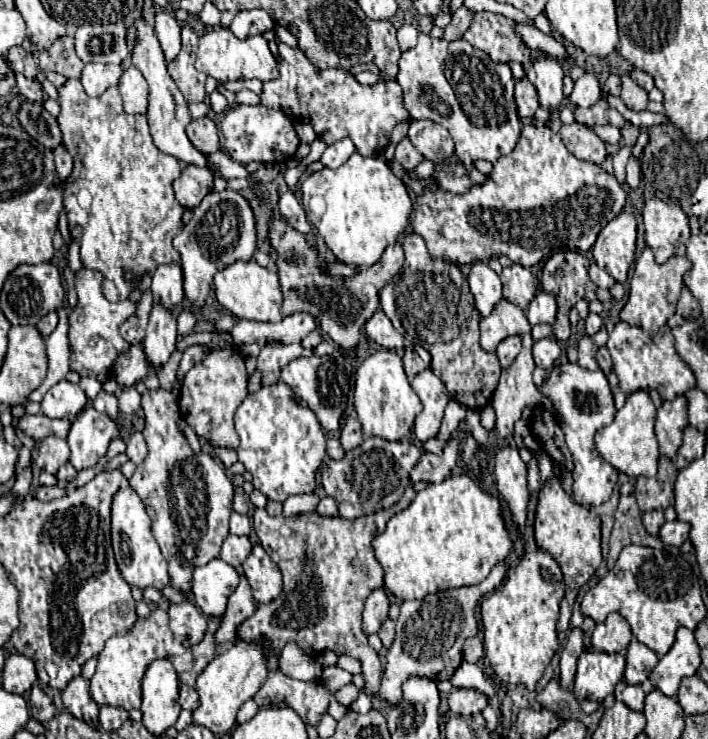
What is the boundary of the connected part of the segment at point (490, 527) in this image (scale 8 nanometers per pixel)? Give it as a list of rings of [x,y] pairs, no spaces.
[[[451,475],[441,483],[427,485],[417,493],[413,503],[397,513],[385,533],[373,539],[375,557],[385,571],[385,589],[397,599],[423,599],[429,593],[479,585],[495,565],[507,559],[513,549],[513,531],[505,521],[505,505],[497,495],[491,495],[477,479],[469,475]]]

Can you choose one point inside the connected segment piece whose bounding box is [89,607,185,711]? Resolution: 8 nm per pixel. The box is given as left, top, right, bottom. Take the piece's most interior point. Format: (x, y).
(117, 681)

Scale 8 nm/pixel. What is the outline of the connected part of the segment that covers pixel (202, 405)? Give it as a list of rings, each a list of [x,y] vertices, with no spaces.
[[[237,347],[213,349],[209,355],[193,365],[185,375],[181,395],[179,395],[179,409],[183,419],[195,429],[199,437],[205,437],[213,447],[227,447],[237,449],[239,437],[233,427],[233,415],[237,405],[245,399],[247,393],[247,371],[245,359]]]

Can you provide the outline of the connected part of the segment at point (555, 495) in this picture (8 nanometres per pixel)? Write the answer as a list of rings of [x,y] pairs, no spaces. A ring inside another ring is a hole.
[[[551,477],[543,483],[539,491],[539,503],[537,503],[537,515],[534,521],[534,537],[537,545],[553,555],[553,559],[559,563],[567,593],[561,601],[561,617],[557,621],[557,633],[563,639],[565,631],[569,629],[571,619],[571,607],[575,603],[575,597],[579,589],[591,579],[591,575],[597,571],[601,563],[601,521],[599,515],[593,509],[585,509],[583,505],[575,503],[561,485],[559,477]]]

